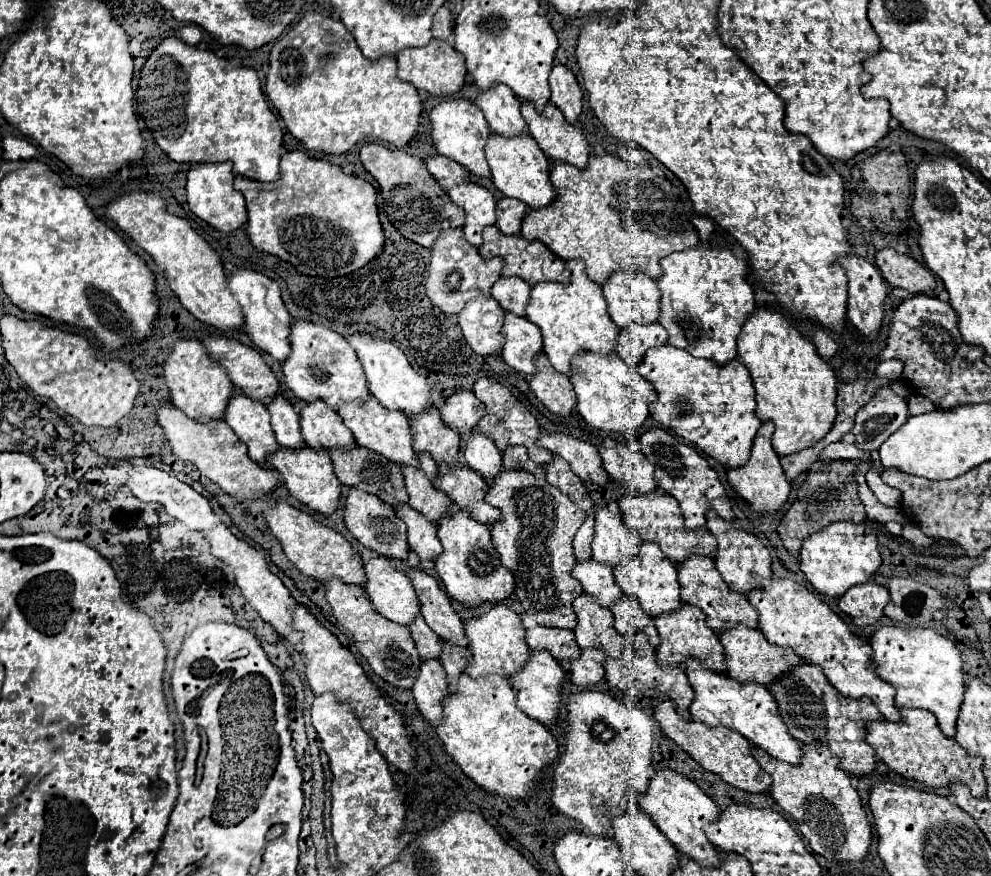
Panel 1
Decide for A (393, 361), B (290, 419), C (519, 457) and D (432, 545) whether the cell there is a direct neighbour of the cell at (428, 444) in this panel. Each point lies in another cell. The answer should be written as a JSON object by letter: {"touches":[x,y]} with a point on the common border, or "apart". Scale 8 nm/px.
{"A":{"touches":[420,410]},"B":"apart","C":"apart","D":"apart"}

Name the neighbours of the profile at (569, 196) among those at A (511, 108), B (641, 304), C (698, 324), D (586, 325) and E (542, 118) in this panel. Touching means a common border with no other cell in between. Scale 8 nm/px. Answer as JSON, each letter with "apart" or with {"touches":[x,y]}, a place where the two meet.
{"A":"apart","B":{"touches":[629,269]},"C":{"touches":[670,254]},"D":{"touches":[584,270]},"E":{"touches":[573,164]}}

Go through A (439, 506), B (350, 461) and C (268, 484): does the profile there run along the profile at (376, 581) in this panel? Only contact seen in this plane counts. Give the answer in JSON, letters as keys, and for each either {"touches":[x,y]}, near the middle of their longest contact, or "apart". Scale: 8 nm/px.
{"A":"apart","B":"apart","C":"apart"}

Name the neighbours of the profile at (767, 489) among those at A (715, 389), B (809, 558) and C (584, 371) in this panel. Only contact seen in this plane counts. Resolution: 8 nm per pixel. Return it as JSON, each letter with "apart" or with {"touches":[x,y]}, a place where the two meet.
{"A":{"touches":[750,449]},"B":"apart","C":"apart"}

